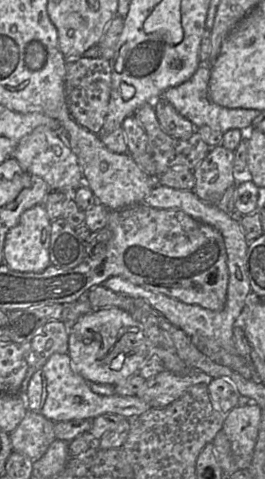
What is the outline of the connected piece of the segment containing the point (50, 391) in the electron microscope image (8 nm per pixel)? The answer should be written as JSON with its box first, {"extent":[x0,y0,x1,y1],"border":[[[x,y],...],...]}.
{"extent":[25,353,151,422],"border":[[[54,353],[31,377],[25,394],[27,410],[43,415],[53,422],[94,419],[104,414],[117,414],[126,418],[136,418],[151,407],[137,396],[94,393],[88,382],[75,370],[68,353]]]}

